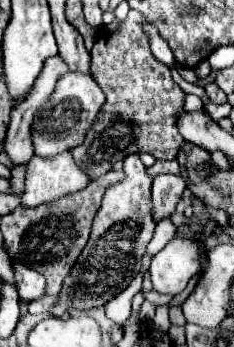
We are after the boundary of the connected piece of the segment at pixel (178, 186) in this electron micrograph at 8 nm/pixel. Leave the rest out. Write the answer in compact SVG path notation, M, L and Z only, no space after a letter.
M161 174L153 178L153 216L155 220L161 220L165 216L171 216L175 210L175 204L179 202L185 180L175 174Z

